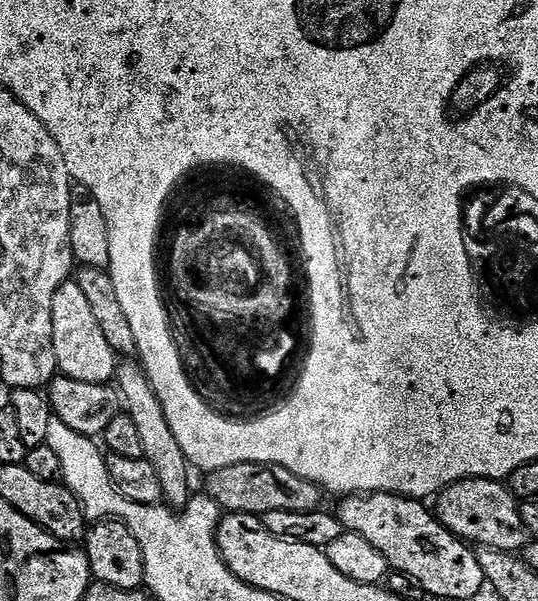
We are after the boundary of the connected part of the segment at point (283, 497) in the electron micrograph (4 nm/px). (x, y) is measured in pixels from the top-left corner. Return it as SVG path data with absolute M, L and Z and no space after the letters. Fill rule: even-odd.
M238 463L230 467L213 469L207 474L208 486L206 492L214 503L218 503L224 513L254 513L263 515L270 511L298 511L299 513L312 513L321 508L320 496L322 490L319 485L312 482L311 477L299 477L294 471L286 471L286 467L267 465L266 463Z

